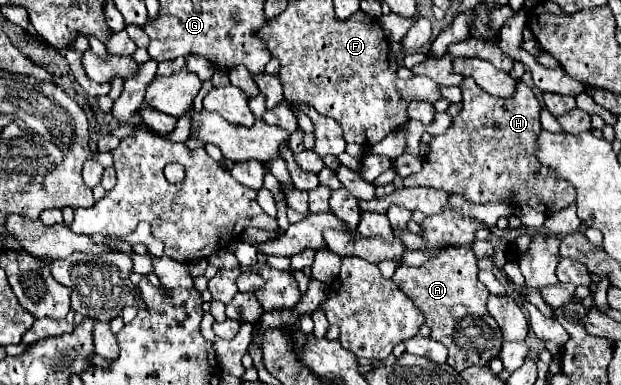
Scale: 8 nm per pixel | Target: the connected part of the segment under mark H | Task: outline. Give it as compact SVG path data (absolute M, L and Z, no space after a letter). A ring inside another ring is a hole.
M463 79L461 83L463 91L463 109L459 115L453 119L453 125L441 133L435 135L429 143L431 151L423 161L423 169L415 175L405 177L405 187L433 187L433 189L443 189L449 195L465 195L465 199L471 199L471 203L531 203L533 209L539 209L541 213L553 211L553 209L565 209L575 201L575 187L567 183L565 179L559 179L555 171L547 171L535 155L535 137L539 137L541 123L539 123L539 113L541 105L533 91L525 83L517 83L515 95L503 99L503 97L493 97L487 95L473 79Z

